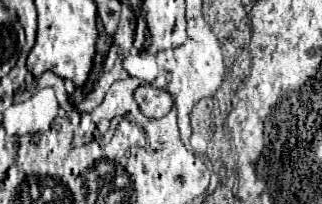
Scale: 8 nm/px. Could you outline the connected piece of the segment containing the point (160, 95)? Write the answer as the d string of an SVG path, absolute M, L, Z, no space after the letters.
M141 85L135 89L135 101L139 103L141 111L147 115L147 117L153 117L153 119L159 119L163 115L167 115L173 107L173 95L165 89L151 89L147 91L149 87Z

